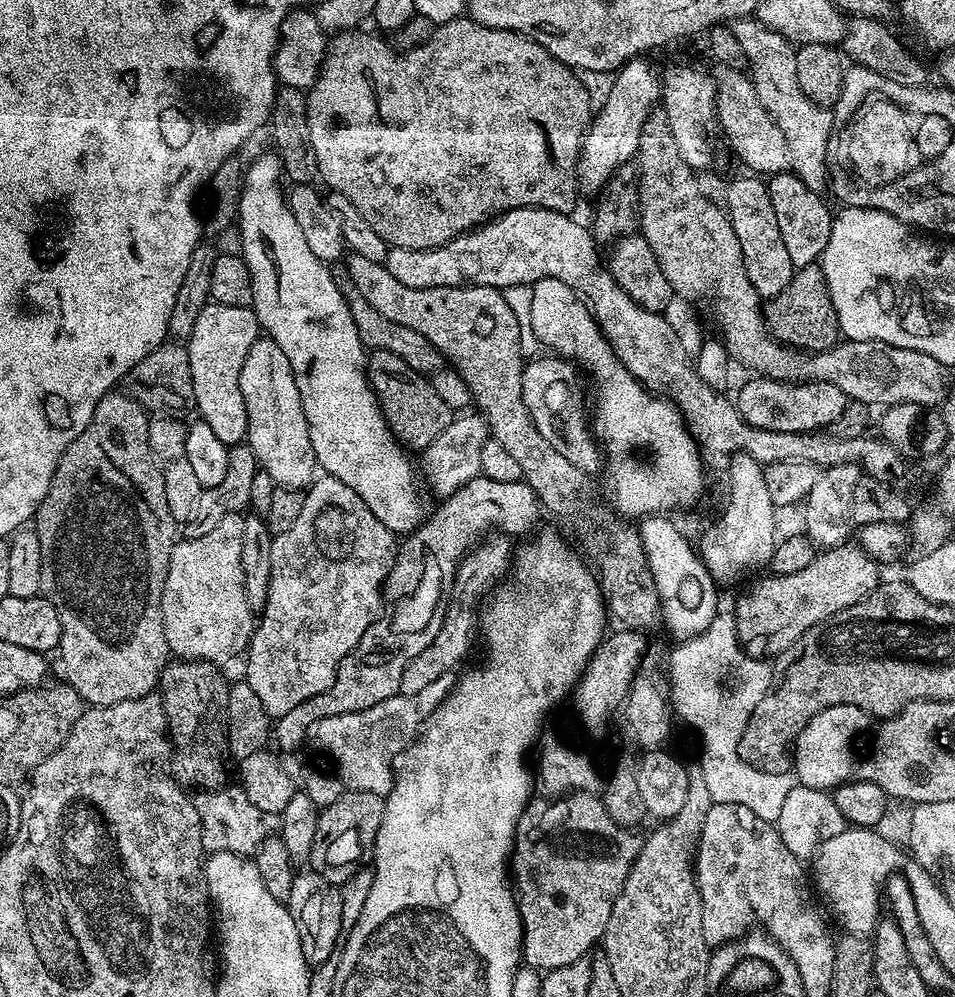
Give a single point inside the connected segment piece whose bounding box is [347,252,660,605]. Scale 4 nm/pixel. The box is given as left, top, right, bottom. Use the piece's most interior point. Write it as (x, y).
(473, 327)

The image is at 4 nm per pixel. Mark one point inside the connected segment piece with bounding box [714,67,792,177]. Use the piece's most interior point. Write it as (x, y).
(758, 143)

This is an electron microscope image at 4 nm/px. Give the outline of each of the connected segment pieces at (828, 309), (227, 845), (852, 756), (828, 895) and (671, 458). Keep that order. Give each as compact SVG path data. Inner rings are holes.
M809 266L795 269L794 286L769 299L763 305L764 323L768 331L780 341L792 348L806 352L821 352L833 348L841 339L842 333L826 278L819 267Z
M231 784L213 790L200 790L193 797L200 824L203 826L205 853L230 852L253 855L261 844L280 828L280 815L265 812L249 800L239 785Z
M830 706L822 714L814 714L810 722L798 734L794 745L794 773L797 781L805 788L835 790L853 779L858 763L856 743L868 728L870 717L858 706Z
M848 826L845 827L842 834L835 835L834 838L827 839L826 842L822 844L819 850L816 852L812 860L812 878L817 890L817 893L826 900L831 912L834 914L835 918L845 927L844 930L847 933L853 935L869 935L874 928L876 927L880 914L878 914L880 908L882 910L882 891L887 883L887 880L892 875L888 870L888 864L892 864L892 847L897 844L891 837L886 837L878 832L877 829L874 829L870 826Z
M546 278L531 285L530 291L531 335L534 334L542 343L549 344L552 347L549 349L563 356L565 360L575 362L581 369L589 368L593 378L597 380L596 409L591 409L590 427L606 457L602 477L604 476L604 492L609 500L607 503L617 513L628 518L640 518L645 514L672 514L675 508L690 507L704 492L704 464L700 461L702 449L689 432L679 408L663 395L638 383L620 365L620 359L616 357L608 339L600 331L595 315L589 311L585 301L574 289L560 284L558 278Z

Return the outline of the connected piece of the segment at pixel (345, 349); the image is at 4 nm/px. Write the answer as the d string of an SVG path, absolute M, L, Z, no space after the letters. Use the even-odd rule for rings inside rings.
M272 150L258 157L253 164L249 163L244 173L235 227L240 233L239 255L244 257L252 279L250 307L261 329L278 344L290 362L317 465L321 469L324 467L323 471L327 475L346 482L346 486L350 486L350 490L354 490L354 494L366 502L370 514L374 514L382 526L386 526L393 534L410 533L420 527L426 516L424 504L420 501L421 485L418 483L414 460L411 460L412 456L388 428L380 401L376 399L372 383L368 381L366 349L358 338L348 300L340 293L338 280L328 273L329 265L316 258L309 249L305 235L286 203L285 189L280 189L280 180L280 160Z

